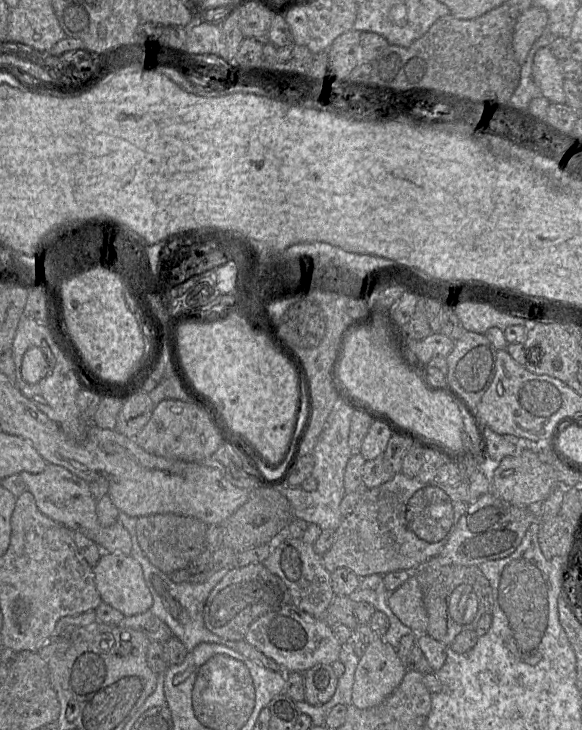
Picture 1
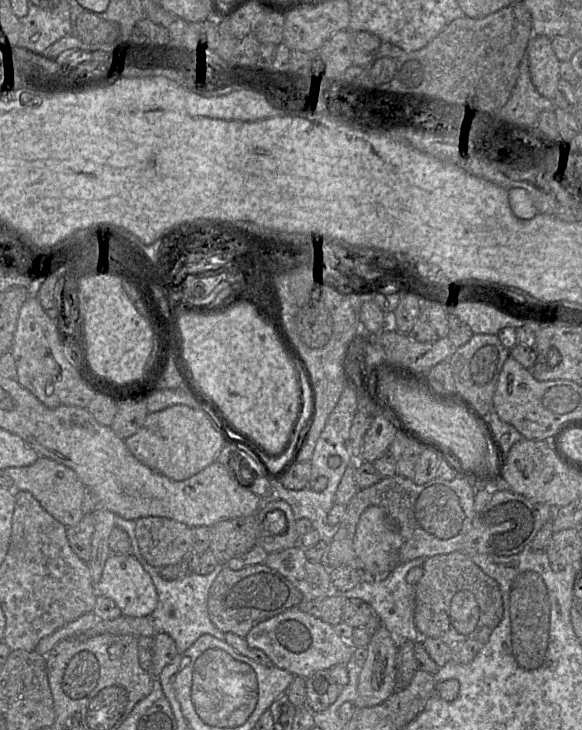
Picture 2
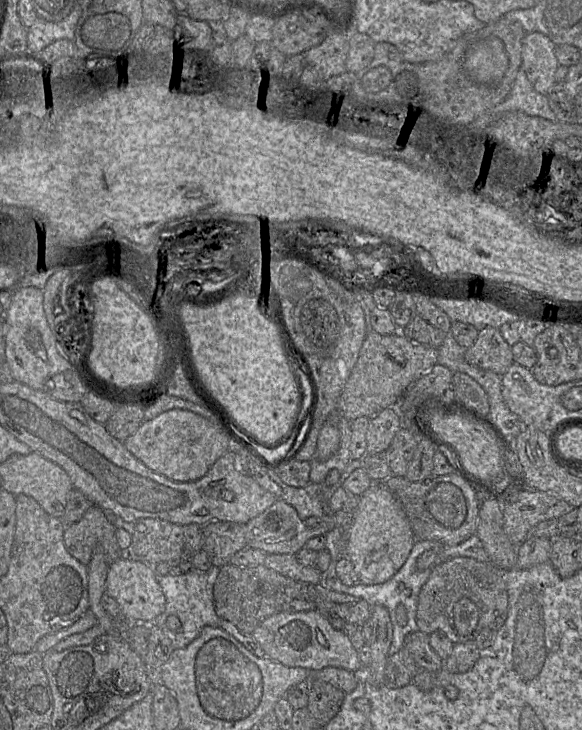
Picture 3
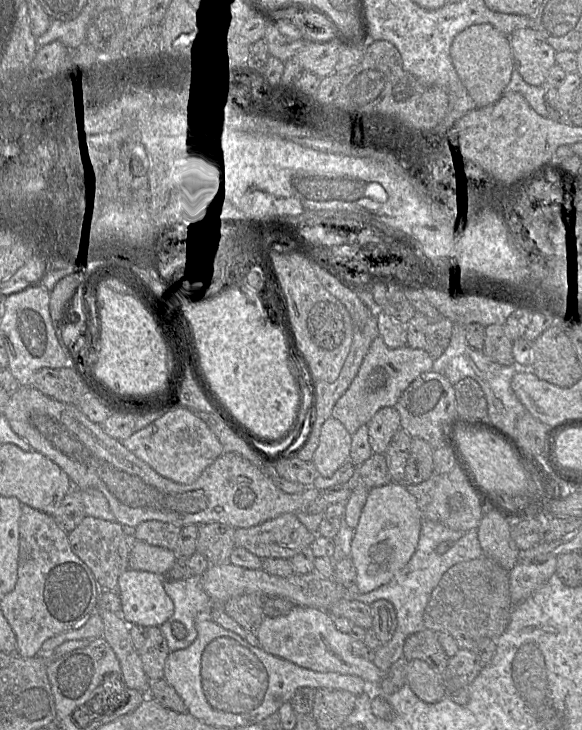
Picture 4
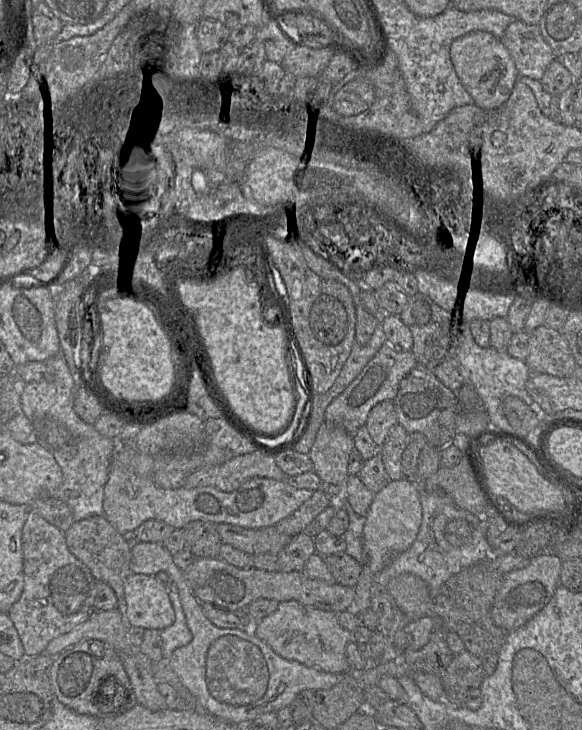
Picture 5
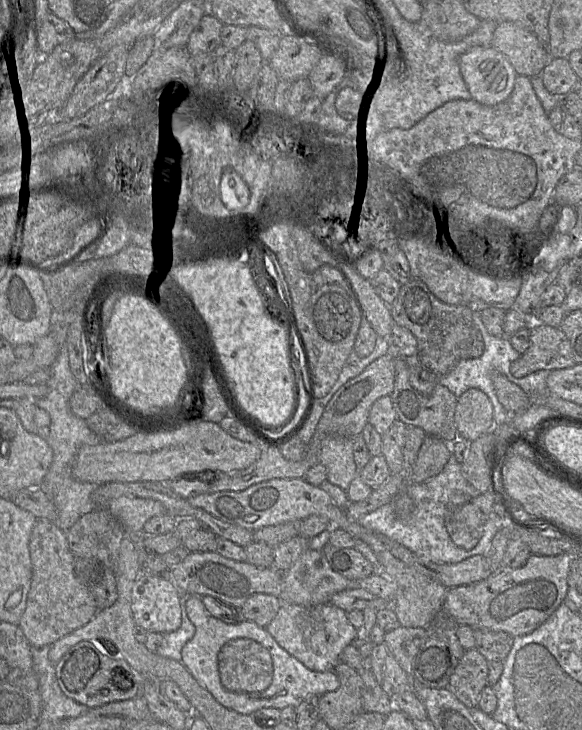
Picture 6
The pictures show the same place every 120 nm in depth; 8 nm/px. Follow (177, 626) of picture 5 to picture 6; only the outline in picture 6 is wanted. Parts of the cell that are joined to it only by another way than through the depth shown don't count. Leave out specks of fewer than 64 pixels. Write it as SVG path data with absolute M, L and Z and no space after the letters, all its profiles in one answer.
M181 594L181 625L180 627L169 633L163 634L162 642L156 650L156 654L181 662L181 651L183 646L195 634L195 626L188 618L185 598L187 595Z

